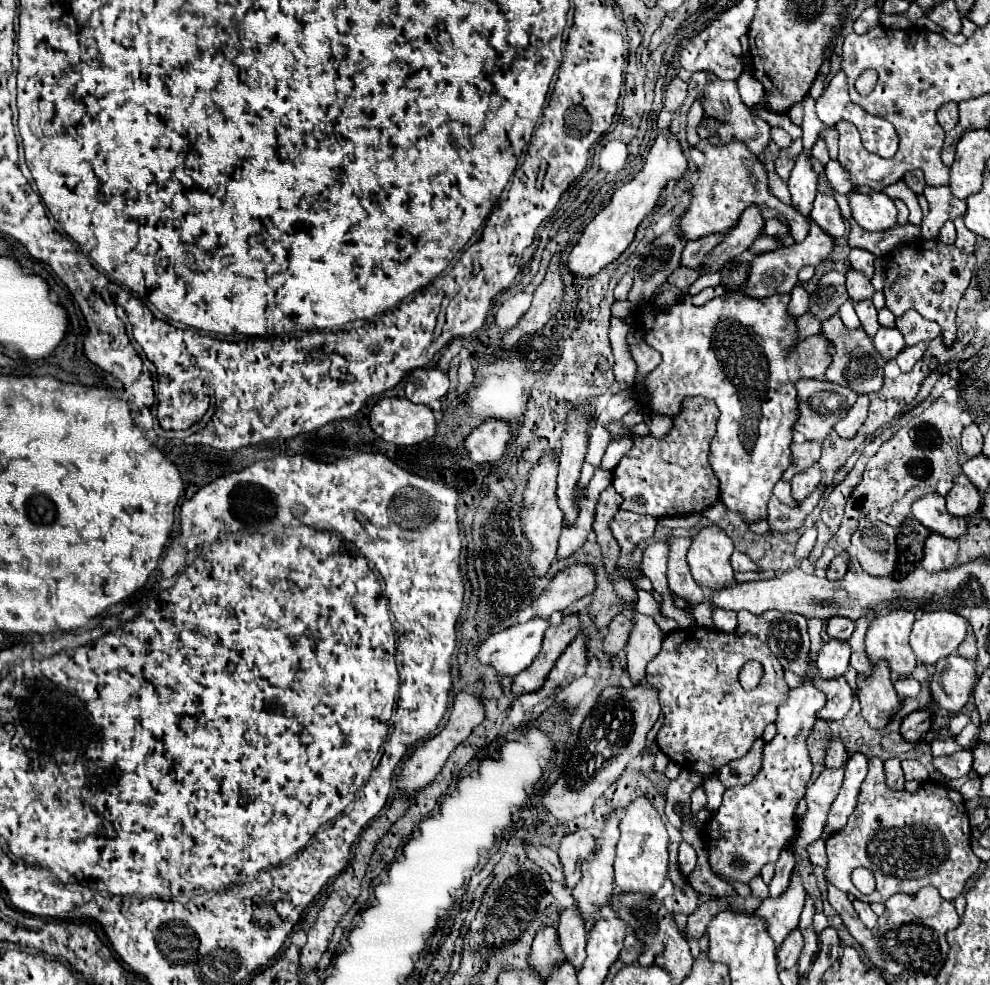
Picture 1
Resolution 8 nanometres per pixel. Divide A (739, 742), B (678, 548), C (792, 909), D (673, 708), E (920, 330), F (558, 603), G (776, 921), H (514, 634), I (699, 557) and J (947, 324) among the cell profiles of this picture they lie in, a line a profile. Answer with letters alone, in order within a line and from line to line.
A D
B
C G
E
F
H
I
J

